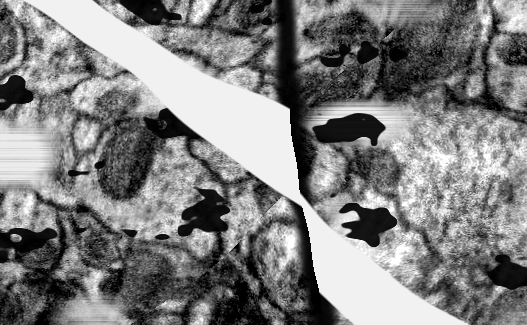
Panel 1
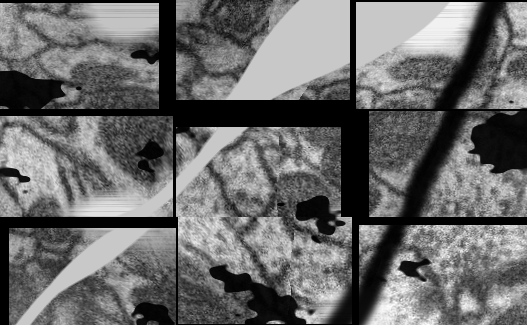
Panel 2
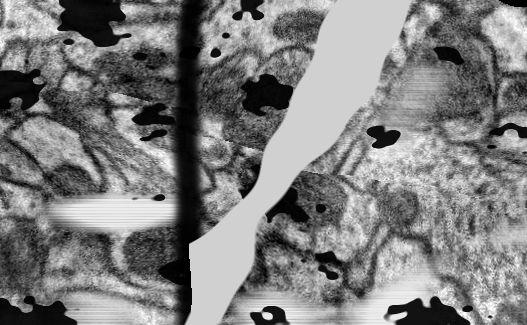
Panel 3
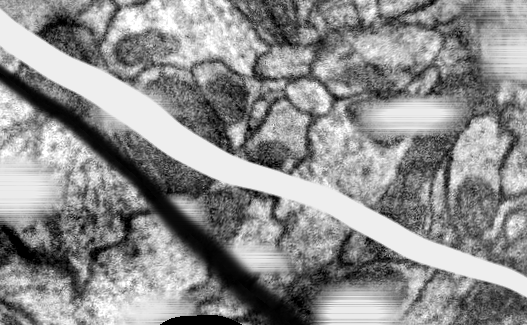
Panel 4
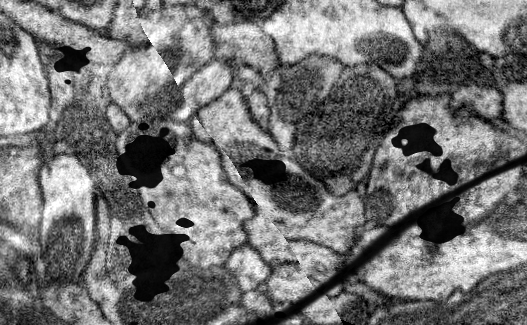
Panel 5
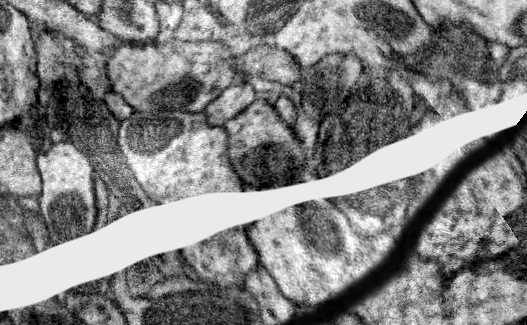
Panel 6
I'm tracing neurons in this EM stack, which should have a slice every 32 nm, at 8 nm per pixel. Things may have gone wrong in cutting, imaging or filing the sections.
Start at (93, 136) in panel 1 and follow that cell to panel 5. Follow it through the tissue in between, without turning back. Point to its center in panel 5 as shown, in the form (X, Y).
(119, 121)

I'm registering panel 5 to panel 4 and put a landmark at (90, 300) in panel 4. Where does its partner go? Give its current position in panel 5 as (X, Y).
(426, 266)

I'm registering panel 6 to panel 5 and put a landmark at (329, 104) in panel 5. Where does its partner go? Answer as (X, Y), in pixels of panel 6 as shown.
(348, 107)

